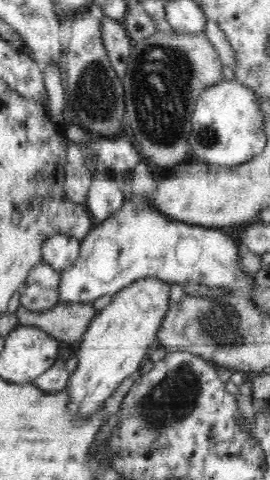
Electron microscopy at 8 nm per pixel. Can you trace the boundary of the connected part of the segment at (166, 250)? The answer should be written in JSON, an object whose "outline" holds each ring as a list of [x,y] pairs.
{"outline":[[[131,194],[125,197],[120,210],[106,222],[94,224],[90,232],[80,240],[80,252],[73,265],[61,272],[58,286],[58,304],[90,303],[104,294],[115,295],[119,290],[146,277],[156,277],[167,283],[196,282],[209,287],[226,287],[227,290],[246,289],[250,292],[254,286],[254,277],[239,268],[240,248],[232,238],[220,231],[220,228],[208,228],[190,223],[175,222],[161,214],[150,201],[142,195]]]}

